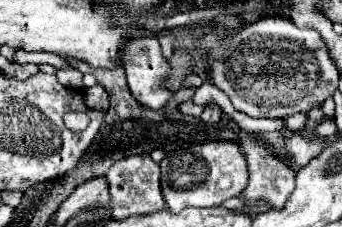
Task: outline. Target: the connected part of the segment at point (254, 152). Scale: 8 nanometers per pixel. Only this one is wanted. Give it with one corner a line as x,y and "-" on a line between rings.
246,130
240,134
242,152
246,154
248,162
248,186
244,188
242,196
246,202
266,200
272,208
282,210
286,200
294,190
294,176
296,172
276,156
272,156
262,144
258,144

